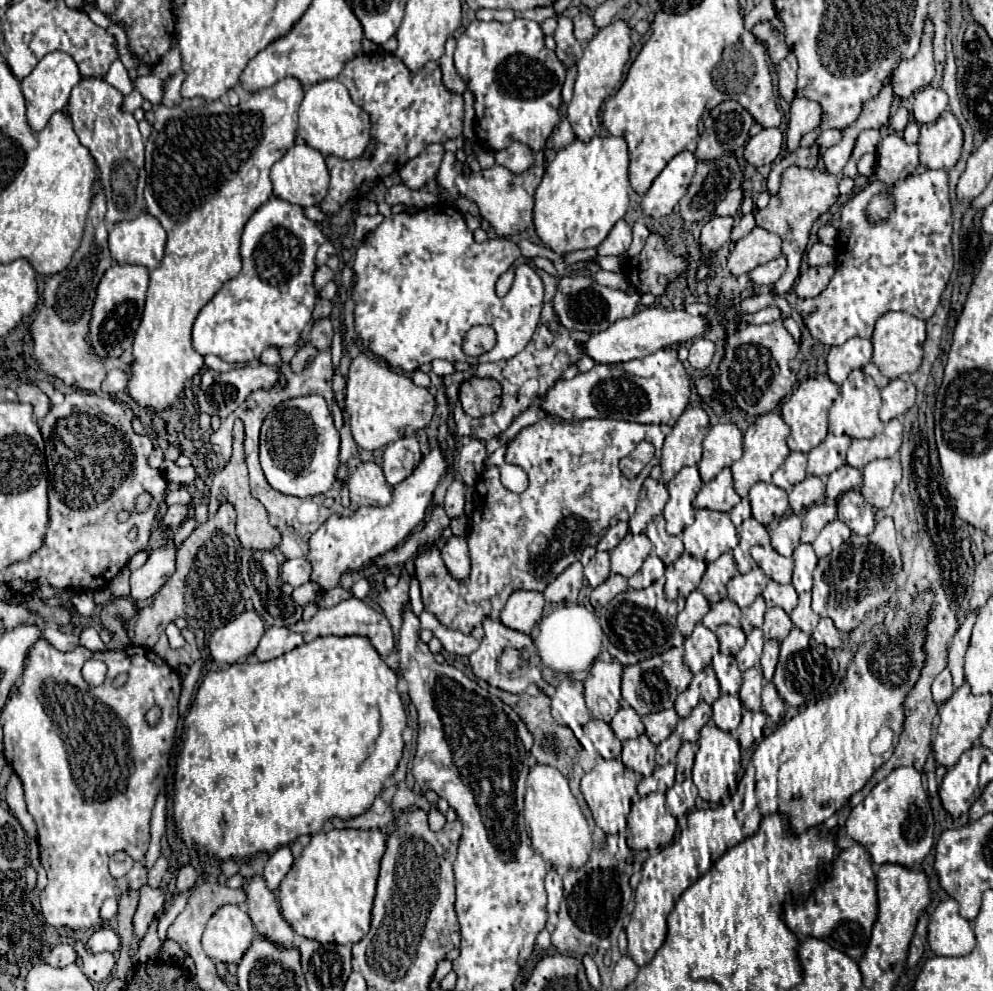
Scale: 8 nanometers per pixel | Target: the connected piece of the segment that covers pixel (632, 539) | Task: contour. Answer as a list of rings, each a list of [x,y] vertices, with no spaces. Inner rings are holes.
[[[627,533],[623,541],[611,551],[611,573],[619,573],[623,577],[631,577],[639,571],[645,557],[653,551],[653,543],[649,537]]]

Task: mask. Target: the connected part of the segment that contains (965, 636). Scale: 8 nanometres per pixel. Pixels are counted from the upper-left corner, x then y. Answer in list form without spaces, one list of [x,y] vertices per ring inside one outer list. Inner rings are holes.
[[[977,609],[967,615],[965,623],[959,627],[959,631],[955,633],[955,637],[953,637],[951,645],[949,645],[949,663],[947,663],[947,667],[949,667],[949,671],[953,675],[953,685],[955,687],[963,685],[963,655],[967,651],[975,619],[977,619]]]

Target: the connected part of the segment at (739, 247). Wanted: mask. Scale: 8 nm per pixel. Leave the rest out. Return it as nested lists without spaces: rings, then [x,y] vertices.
[[[753,227],[749,235],[745,235],[741,241],[735,243],[731,257],[727,261],[727,267],[733,275],[749,273],[751,269],[769,263],[781,255],[781,237],[761,229]]]

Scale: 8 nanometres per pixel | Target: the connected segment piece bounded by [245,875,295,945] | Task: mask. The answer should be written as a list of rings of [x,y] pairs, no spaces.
[[[253,875],[249,879],[245,895],[247,895],[247,913],[255,929],[259,933],[265,933],[265,937],[273,937],[273,941],[277,941],[279,945],[293,945],[295,931],[283,919],[275,893],[267,889],[265,879],[261,875]]]

